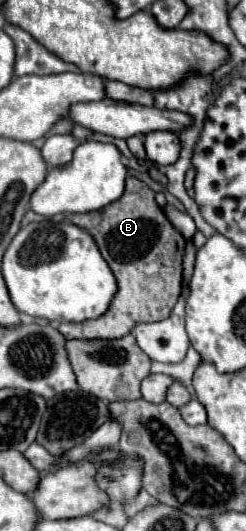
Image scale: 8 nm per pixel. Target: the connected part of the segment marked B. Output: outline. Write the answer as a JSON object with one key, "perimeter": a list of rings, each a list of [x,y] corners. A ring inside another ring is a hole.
{"perimeter":[[[127,177],[123,195],[103,211],[73,215],[71,223],[89,231],[105,261],[111,265],[119,291],[111,301],[105,317],[83,323],[61,323],[59,329],[67,339],[121,339],[139,323],[161,321],[171,315],[181,293],[181,261],[185,253],[183,235],[171,225],[155,201],[155,193],[137,177]],[[173,229],[173,249],[171,249]],[[161,253],[161,255],[155,255]],[[155,265],[155,271],[151,269]]]}

